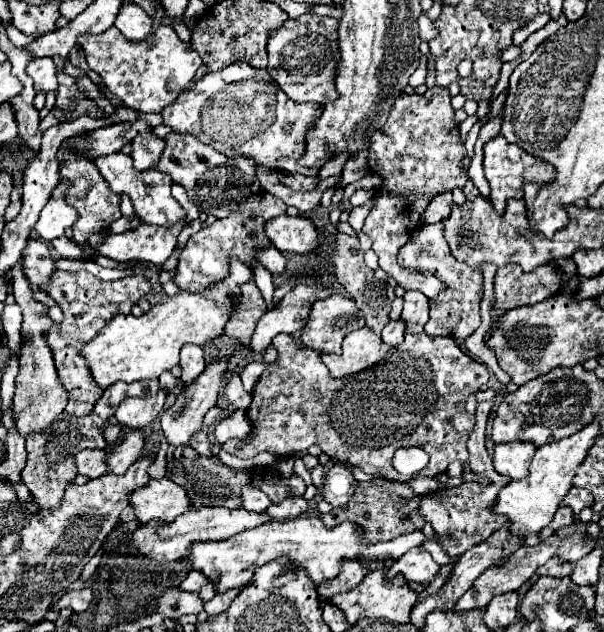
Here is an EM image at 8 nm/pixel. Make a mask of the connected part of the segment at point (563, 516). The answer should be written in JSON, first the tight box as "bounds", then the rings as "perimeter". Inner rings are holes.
{"bounds":[539,505,571,541],"perimeter":[[[561,505],[559,509],[557,509],[557,513],[555,513],[555,517],[553,517],[553,521],[545,527],[545,529],[541,529],[539,531],[539,539],[541,541],[545,541],[555,529],[559,529],[559,527],[563,527],[563,525],[569,525],[571,523],[571,507],[567,507],[567,505]]]}

